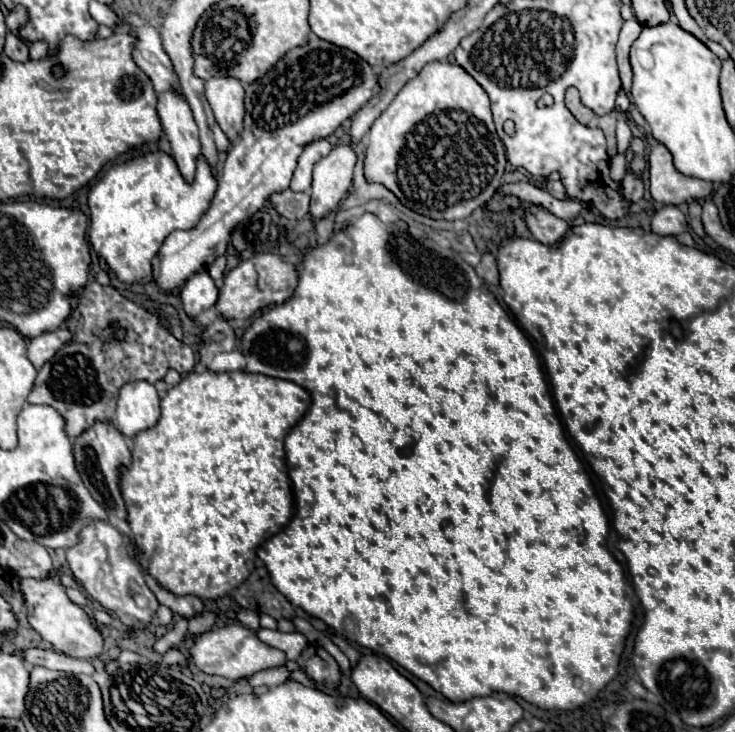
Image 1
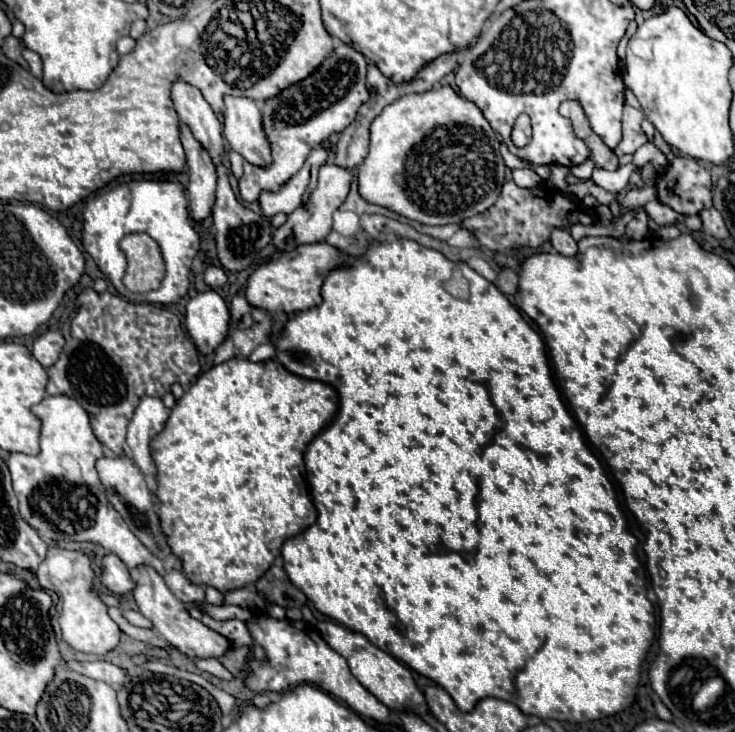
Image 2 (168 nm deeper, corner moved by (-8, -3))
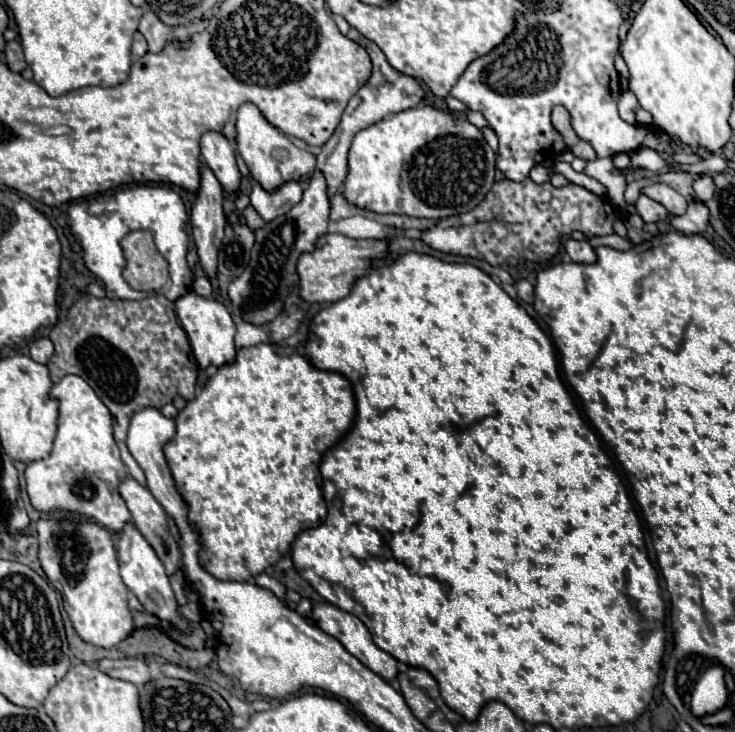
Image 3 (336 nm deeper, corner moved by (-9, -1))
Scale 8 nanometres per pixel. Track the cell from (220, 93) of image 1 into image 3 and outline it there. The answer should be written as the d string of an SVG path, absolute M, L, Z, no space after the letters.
M245 103L237 111L237 149L243 157L243 161L249 167L249 173L253 179L263 185L269 193L279 189L279 185L287 181L303 181L307 183L315 171L315 157L299 149L291 143L289 137L281 135L261 113L253 103Z

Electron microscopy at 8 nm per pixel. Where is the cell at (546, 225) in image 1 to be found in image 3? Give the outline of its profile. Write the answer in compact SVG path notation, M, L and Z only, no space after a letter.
M569 239L565 243L565 251L569 253L569 257L575 263L595 263L597 261L597 253L589 245L589 241L573 241L573 239Z

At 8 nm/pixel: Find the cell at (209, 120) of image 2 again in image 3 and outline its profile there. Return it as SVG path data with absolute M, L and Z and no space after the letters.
M209 131L201 137L201 157L203 163L215 173L223 191L239 193L241 173L235 161L235 145L227 141L221 133Z

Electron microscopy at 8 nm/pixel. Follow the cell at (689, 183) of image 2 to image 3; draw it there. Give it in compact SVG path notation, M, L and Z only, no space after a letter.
M707 173L701 175L701 179L697 179L697 181L693 183L693 189L695 189L699 201L709 201L709 199L713 197L713 191L715 191L713 181L711 181L711 175L707 175Z

